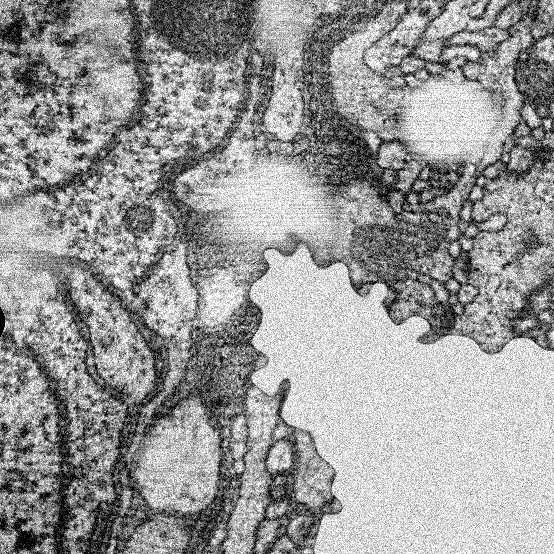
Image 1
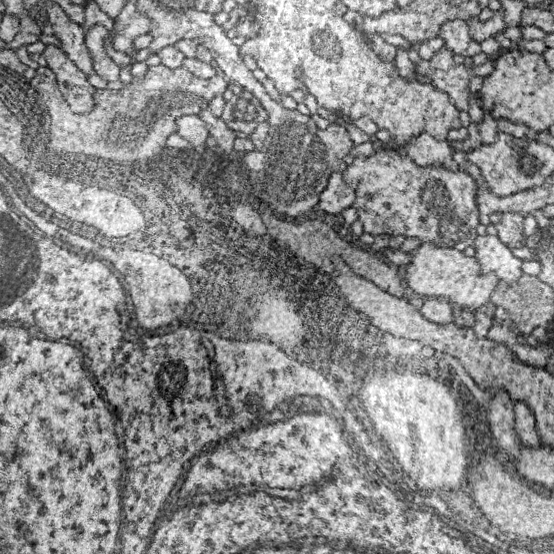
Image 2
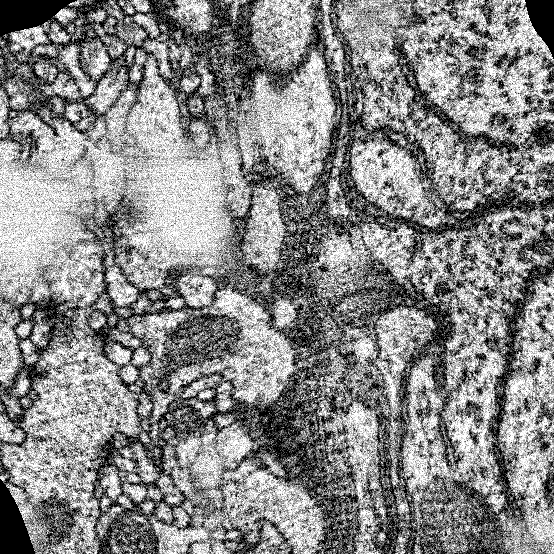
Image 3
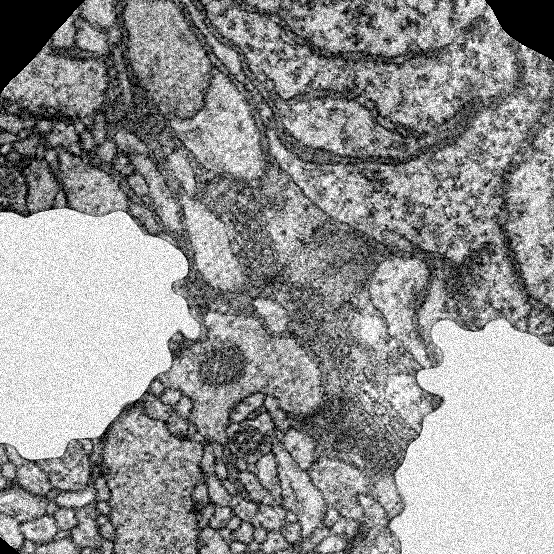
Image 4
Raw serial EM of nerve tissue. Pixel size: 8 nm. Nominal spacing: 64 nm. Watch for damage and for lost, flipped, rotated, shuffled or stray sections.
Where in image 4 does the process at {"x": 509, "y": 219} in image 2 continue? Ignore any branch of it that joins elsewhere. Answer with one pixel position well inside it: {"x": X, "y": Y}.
{"x": 42, "y": 187}

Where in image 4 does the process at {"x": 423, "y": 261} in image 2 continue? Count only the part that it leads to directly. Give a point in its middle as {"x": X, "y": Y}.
{"x": 95, "y": 198}

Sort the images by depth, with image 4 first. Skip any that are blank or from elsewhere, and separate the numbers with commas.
4, 3, 1, 2

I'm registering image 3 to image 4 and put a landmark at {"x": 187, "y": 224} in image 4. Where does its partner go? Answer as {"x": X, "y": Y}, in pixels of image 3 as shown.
{"x": 251, "y": 210}

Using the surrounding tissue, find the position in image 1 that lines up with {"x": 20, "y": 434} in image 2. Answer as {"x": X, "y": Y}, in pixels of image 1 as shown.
{"x": 45, "y": 84}

